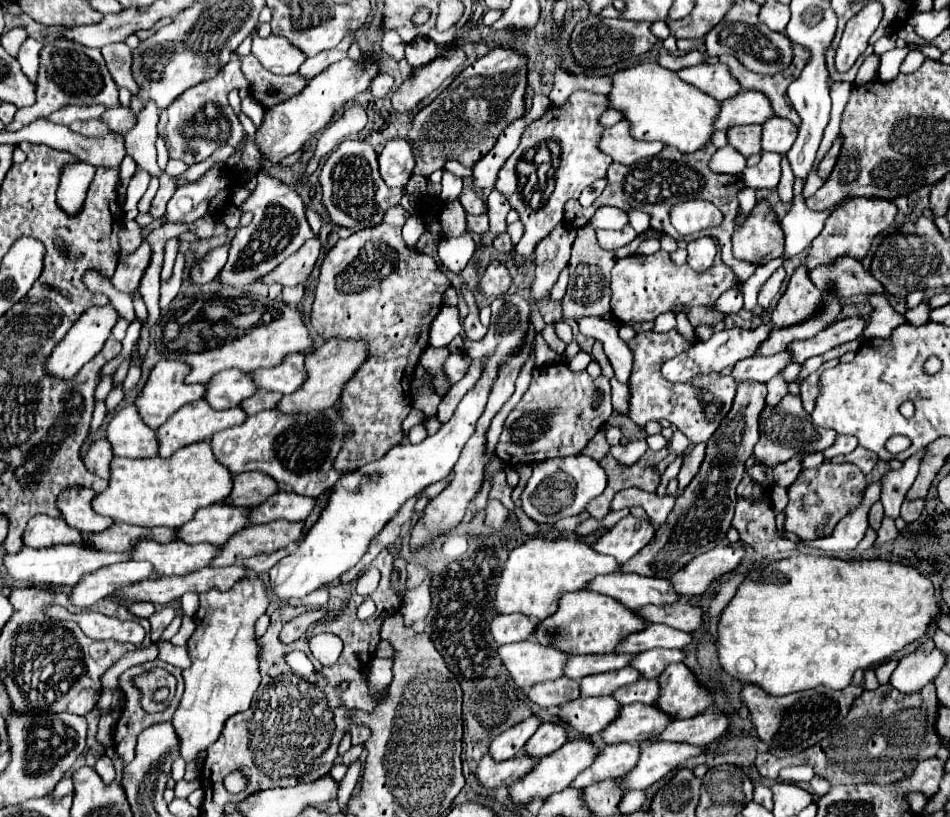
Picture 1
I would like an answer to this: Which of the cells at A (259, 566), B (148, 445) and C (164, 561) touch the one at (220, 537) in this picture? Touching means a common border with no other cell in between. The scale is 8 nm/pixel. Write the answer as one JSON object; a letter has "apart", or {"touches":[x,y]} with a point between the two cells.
{"A":"apart","B":"apart","C":{"touches":[198,543]}}

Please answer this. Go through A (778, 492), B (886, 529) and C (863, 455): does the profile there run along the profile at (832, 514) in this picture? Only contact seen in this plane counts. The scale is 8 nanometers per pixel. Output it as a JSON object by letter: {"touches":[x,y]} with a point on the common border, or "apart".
{"A":{"touches":[787,499]},"B":"apart","C":{"touches":[851,463]}}

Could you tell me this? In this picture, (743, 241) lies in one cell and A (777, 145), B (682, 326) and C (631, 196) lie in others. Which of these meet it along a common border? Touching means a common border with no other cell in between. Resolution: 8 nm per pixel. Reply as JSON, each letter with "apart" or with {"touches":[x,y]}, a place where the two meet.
{"A":"apart","B":"apart","C":{"touches":[734,254]}}

